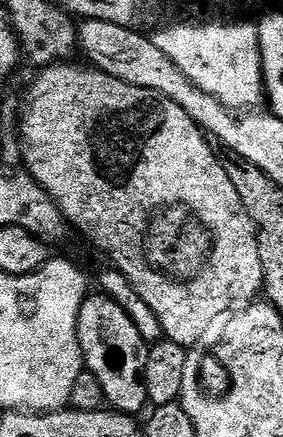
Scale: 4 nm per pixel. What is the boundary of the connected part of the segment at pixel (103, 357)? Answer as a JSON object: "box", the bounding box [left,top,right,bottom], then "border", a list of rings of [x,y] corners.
{"box":[77,295,149,414],"border":[[[90,295],[81,303],[77,337],[81,343],[84,367],[93,372],[95,378],[99,378],[99,386],[103,386],[106,401],[116,411],[137,414],[141,407],[149,404],[145,385],[147,345],[123,306],[107,295]]]}

